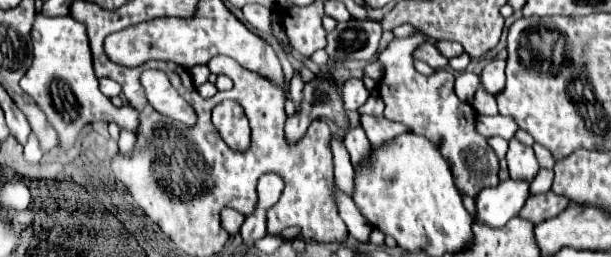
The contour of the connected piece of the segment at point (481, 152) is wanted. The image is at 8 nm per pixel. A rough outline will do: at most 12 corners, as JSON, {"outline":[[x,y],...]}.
{"outline":[[427,35],[379,53],[389,121],[423,135],[459,193],[493,187],[499,161],[455,77],[415,71]]}

